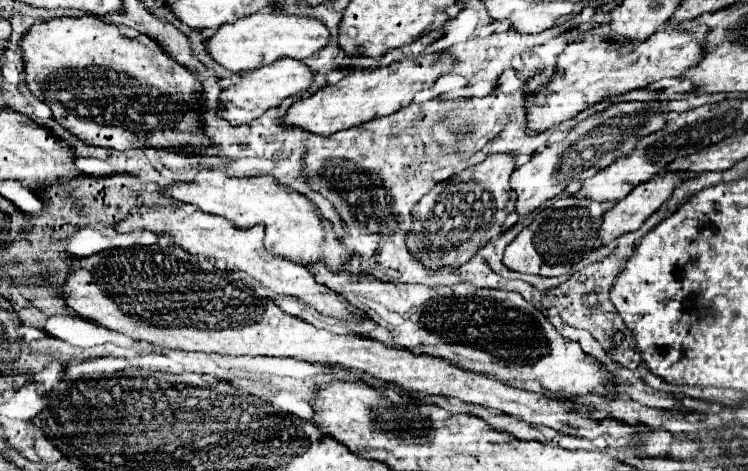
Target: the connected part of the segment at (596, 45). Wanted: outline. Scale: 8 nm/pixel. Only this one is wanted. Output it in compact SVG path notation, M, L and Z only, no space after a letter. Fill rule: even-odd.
M667 25L663 31L653 33L645 43L633 43L631 47L629 43L607 43L597 35L585 33L583 39L569 43L557 57L555 77L533 93L527 93L525 111L529 131L543 133L607 97L623 95L663 77L681 77L689 67L695 67L703 59L701 43L705 41L707 31L707 27L697 27L695 33L683 33L677 31L677 25Z

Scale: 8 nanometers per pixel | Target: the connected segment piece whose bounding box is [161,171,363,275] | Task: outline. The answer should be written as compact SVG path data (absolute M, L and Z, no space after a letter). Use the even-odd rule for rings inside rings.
M201 171L201 173L197 173L197 177L193 181L189 181L189 183L177 181L169 187L163 187L161 191L165 197L195 205L209 215L225 217L235 227L249 229L255 225L263 225L265 227L265 247L273 255L287 257L287 259L301 263L305 267L321 261L333 271L349 269L353 275L363 273L357 263L357 257L355 259L347 257L345 247L333 235L331 223L319 215L317 207L305 195L289 191L271 173L255 175L255 177L233 177L223 171Z

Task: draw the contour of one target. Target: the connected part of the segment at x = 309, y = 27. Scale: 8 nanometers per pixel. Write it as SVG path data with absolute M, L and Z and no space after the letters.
M255 13L243 19L237 19L233 23L221 25L213 37L205 41L205 51L213 61L223 65L225 69L233 73L253 71L257 67L269 65L279 57L291 57L291 59L305 59L315 55L319 49L325 47L329 39L329 31L323 23L317 19L305 19L295 15L283 15L283 13Z

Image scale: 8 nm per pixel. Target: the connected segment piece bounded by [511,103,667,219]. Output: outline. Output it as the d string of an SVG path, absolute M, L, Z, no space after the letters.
M665 103L611 105L603 113L597 113L587 121L579 123L575 129L571 129L563 141L553 143L545 151L533 155L521 169L515 169L511 175L511 187L517 193L515 213L519 215L519 219L525 219L529 213L539 209L545 201L559 195L571 181L583 181L591 177L595 171L611 165L615 159L629 155L641 137L659 131L665 125L667 115L665 113L647 115L645 111L653 105L665 105Z

